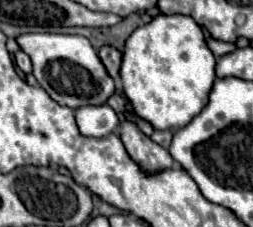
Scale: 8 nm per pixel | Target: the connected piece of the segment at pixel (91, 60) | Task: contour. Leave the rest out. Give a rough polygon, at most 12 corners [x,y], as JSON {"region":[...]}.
{"region":[[20,34],[40,86],[62,106],[114,92],[88,38]]}

